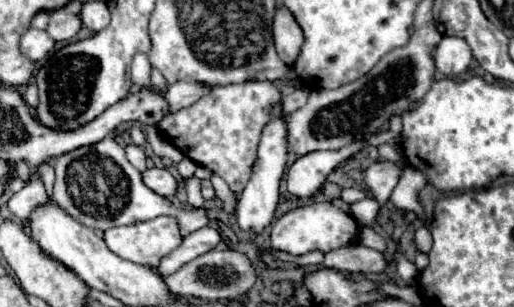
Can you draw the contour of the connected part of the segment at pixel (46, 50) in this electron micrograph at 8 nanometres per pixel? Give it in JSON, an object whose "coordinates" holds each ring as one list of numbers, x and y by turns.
{"coordinates":[[29,28,29,30,21,36,19,50,21,50,29,60,39,62,39,60,47,58,47,56,55,50,55,40,51,40,45,30]]}

